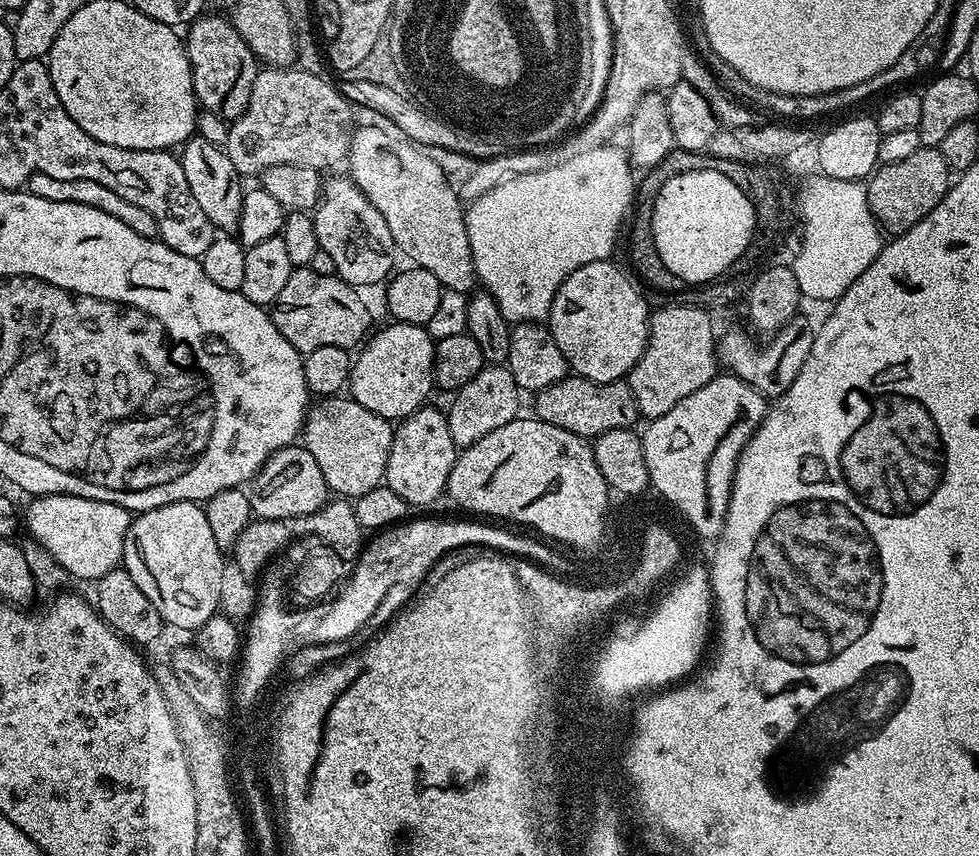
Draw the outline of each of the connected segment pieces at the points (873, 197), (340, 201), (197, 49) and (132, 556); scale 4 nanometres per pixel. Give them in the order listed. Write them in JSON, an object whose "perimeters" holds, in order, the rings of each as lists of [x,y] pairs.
{"perimeters":[[[[921,147],[909,154],[903,162],[880,164],[868,177],[868,205],[877,224],[885,233],[901,236],[914,222],[922,222],[938,202],[947,194],[950,187],[950,169],[946,158],[942,158],[939,148]]],[[[347,175],[323,181],[320,203],[311,218],[320,248],[330,254],[336,267],[335,275],[341,280],[364,290],[367,284],[383,285],[393,275],[392,263],[398,260],[398,253],[394,238],[390,238],[390,226],[386,226],[386,218],[374,210],[374,204]]],[[[208,15],[197,16],[186,28],[186,47],[192,71],[192,85],[197,105],[203,111],[212,112],[221,119],[231,122],[244,113],[250,102],[250,90],[254,90],[258,61],[250,46],[242,42],[242,34],[234,30],[232,21],[227,15]]],[[[197,501],[170,502],[166,506],[133,515],[132,525],[126,530],[122,567],[130,574],[130,578],[134,578],[138,590],[142,590],[142,594],[154,602],[154,610],[158,610],[165,625],[199,630],[211,616],[217,615],[225,563],[225,553],[218,542],[214,542],[210,522],[206,522],[203,507]]]]}

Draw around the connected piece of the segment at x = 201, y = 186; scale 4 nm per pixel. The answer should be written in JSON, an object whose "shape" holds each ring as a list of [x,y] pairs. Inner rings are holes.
{"shape":[[[193,134],[179,149],[178,159],[182,166],[182,174],[186,174],[190,194],[194,194],[198,207],[204,211],[206,218],[210,218],[212,227],[224,234],[235,233],[245,189],[240,188],[242,177],[234,170],[234,162],[230,162],[227,152],[223,147]]]}

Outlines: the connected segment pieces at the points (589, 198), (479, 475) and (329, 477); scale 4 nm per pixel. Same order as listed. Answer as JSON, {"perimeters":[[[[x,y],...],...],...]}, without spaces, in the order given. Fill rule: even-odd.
{"perimeters":[[[[605,142],[597,148],[586,148],[549,168],[537,167],[521,176],[512,176],[505,182],[497,183],[488,192],[481,192],[466,212],[466,230],[470,250],[474,258],[477,281],[483,291],[488,292],[497,304],[501,316],[509,325],[539,324],[547,321],[554,294],[558,286],[578,266],[586,262],[609,259],[620,232],[620,223],[629,215],[634,204],[634,193],[638,183],[632,177],[634,165],[623,147],[615,148],[615,143]]],[[[517,418],[457,455],[446,496],[468,512],[481,512],[484,518],[501,516],[537,528],[541,537],[569,546],[572,542],[591,545],[600,537],[608,516],[610,489],[585,437],[550,426],[545,420]]],[[[344,394],[325,396],[317,399],[305,415],[302,446],[314,454],[314,462],[322,466],[322,478],[337,497],[355,498],[384,484],[393,431],[393,421],[366,410],[357,400]]]]}

